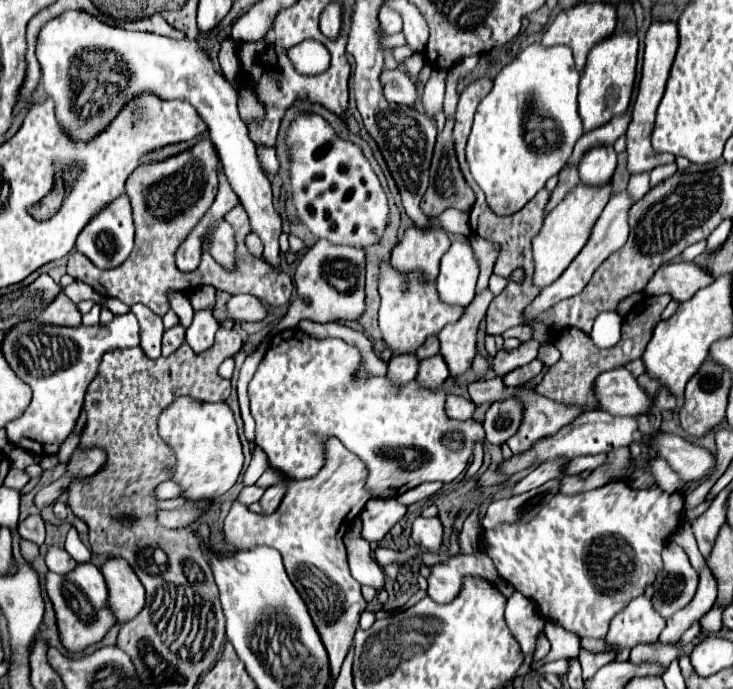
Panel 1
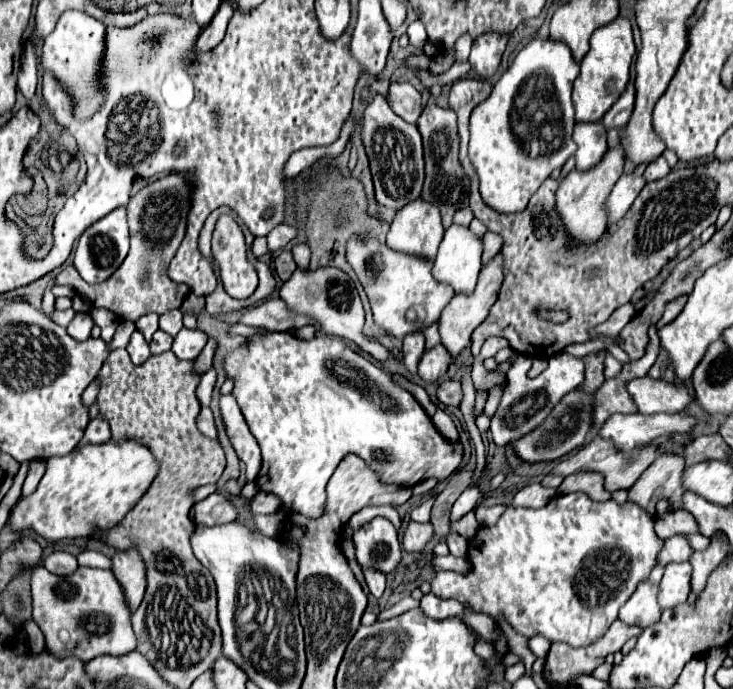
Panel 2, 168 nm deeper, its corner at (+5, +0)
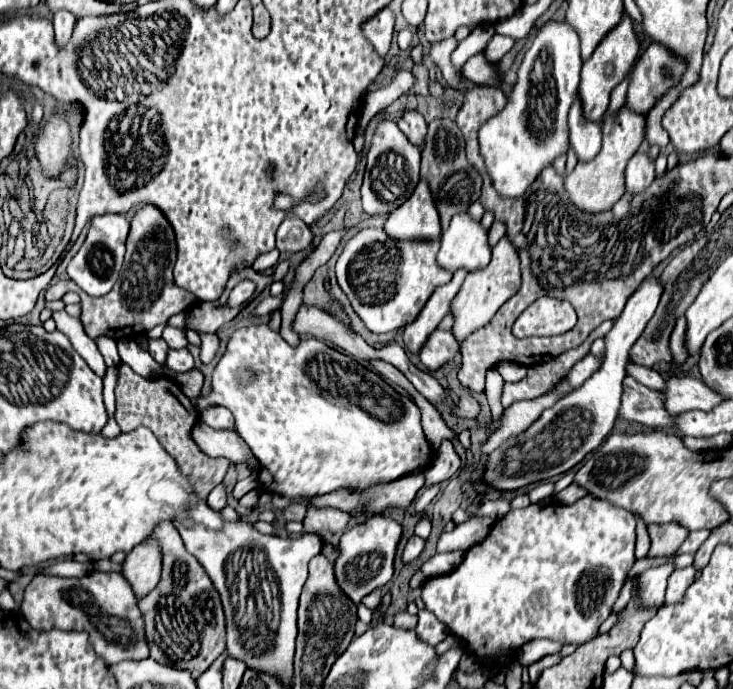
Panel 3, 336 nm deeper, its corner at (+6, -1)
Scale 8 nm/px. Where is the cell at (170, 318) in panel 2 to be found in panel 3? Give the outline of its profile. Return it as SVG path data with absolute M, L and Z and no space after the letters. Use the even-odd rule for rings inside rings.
M171 325L165 327L163 339L167 341L169 349L181 349L181 347L187 347L187 345L189 345L189 341L187 341L187 337L185 337L185 331L183 331L183 329L175 329L175 327L171 327Z

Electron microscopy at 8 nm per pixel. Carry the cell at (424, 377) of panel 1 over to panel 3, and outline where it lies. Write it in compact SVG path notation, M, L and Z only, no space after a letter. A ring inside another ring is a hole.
M435 329L429 339L425 341L425 345L419 351L419 359L421 363L429 369L435 371L439 369L443 363L451 361L455 357L455 353L459 351L459 341L453 337L451 331L441 331Z

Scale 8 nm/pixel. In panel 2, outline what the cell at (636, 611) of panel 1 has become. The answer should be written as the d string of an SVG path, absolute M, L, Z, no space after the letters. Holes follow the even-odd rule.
M648 580L642 582L642 586L638 586L638 590L630 596L630 602L622 606L620 620L628 626L638 626L642 630L658 622L660 606L656 602L656 594L658 594L658 586L650 584Z

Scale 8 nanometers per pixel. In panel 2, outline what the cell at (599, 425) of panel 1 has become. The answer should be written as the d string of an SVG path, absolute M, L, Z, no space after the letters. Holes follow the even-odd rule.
M612 414L598 430L598 436L614 442L620 452L632 452L654 438L688 432L696 418L682 414Z

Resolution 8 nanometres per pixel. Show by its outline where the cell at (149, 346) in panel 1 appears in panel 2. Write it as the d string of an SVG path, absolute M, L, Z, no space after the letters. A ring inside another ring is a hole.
M136 330L134 334L132 334L132 338L130 338L130 344L128 344L128 354L130 354L130 358L132 358L132 362L134 364L142 364L142 362L146 362L148 358L150 358L150 350L148 350L148 342L144 340L144 336L142 336L142 332L140 330Z

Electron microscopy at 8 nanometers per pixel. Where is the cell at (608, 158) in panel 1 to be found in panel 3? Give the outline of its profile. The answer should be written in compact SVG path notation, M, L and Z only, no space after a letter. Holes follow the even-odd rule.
M579 95L569 109L569 143L579 161L593 159L601 149L601 125L583 117Z

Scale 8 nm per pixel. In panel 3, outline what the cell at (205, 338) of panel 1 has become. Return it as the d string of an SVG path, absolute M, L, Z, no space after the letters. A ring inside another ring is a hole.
M181 349L181 351L169 351L167 353L167 361L165 361L165 375L167 377L175 377L179 373L187 373L193 369L193 357L187 349Z

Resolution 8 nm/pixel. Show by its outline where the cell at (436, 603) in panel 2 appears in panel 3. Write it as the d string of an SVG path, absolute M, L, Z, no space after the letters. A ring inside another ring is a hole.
M423 609L423 611L419 611L419 623L415 627L415 633L421 641L435 647L437 643L441 643L447 637L449 631L441 621L437 621L437 617L431 611Z

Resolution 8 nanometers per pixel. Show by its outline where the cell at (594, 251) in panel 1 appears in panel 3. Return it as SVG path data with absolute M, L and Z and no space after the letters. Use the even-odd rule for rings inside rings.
M637 151L627 163L627 171L625 171L627 189L633 193L643 191L653 179L655 179L655 163L649 159L647 153Z

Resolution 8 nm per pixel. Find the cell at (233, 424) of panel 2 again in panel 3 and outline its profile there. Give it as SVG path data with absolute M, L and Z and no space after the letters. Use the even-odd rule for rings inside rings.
M197 421L191 431L191 437L199 445L199 449L209 457L225 457L235 465L255 461L253 453L235 431L217 431L205 425L203 421Z

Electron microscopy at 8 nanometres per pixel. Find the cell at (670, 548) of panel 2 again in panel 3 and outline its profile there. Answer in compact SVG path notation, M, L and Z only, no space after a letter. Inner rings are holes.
M634 576L625 582L625 584L619 594L619 597L612 608L612 612L618 613L627 606L627 604L629 603L629 601L631 599L633 585L634 585L634 581L635 581L636 577L637 576Z

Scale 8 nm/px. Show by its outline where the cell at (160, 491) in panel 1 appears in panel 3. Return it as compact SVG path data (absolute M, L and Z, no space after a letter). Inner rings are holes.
M217 485L211 491L209 503L211 503L211 509L215 509L215 511L221 511L223 507L227 507L227 493L225 493L225 487L223 485Z

